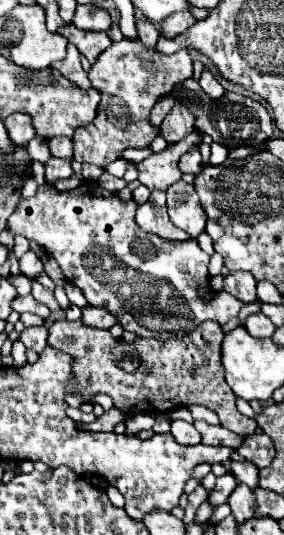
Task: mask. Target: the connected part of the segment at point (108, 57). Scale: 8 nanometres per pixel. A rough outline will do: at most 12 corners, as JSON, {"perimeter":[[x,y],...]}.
{"perimeter":[[123,37],[89,81],[97,117],[73,135],[75,161],[107,167],[159,135],[159,97],[193,75],[173,55]]}

